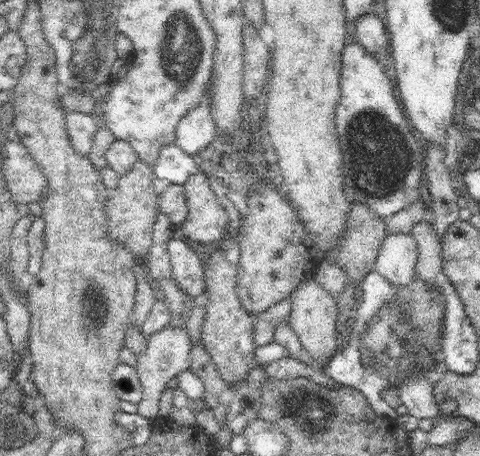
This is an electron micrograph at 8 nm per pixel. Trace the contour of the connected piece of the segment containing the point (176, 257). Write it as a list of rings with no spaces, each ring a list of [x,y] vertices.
[[[173,234],[167,244],[167,250],[171,258],[171,268],[173,268],[173,280],[177,282],[177,286],[191,298],[203,300],[205,264],[199,262],[193,248],[187,246],[185,238],[181,236]]]

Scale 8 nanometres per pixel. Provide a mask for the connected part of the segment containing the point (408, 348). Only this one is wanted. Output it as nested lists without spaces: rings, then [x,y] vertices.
[[[375,270],[367,274],[359,288],[361,304],[355,312],[353,322],[355,330],[351,330],[349,334],[347,348],[343,348],[337,358],[331,358],[325,370],[321,372],[335,380],[337,384],[361,392],[369,402],[371,412],[395,422],[399,418],[397,412],[389,408],[379,394],[385,392],[391,384],[397,386],[409,380],[411,376],[429,376],[435,370],[437,364],[435,358],[443,358],[441,354],[441,336],[445,322],[443,294],[441,288],[437,288],[437,282],[435,286],[427,286],[417,276],[405,288],[395,288]]]

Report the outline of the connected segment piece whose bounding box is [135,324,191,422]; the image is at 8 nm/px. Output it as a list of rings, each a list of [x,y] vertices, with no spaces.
[[[169,324],[161,332],[155,332],[151,338],[147,338],[147,348],[145,348],[145,352],[137,354],[137,366],[135,366],[135,370],[139,374],[141,388],[143,388],[141,402],[137,404],[137,416],[151,420],[151,422],[157,418],[159,396],[165,390],[165,384],[173,376],[179,376],[181,372],[189,370],[189,350],[191,350],[191,342],[189,342],[189,336],[185,332],[185,326],[173,328]]]

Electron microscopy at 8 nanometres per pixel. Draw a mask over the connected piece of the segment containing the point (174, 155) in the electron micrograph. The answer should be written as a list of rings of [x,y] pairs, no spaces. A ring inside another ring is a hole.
[[[175,144],[163,146],[153,166],[153,176],[157,176],[157,180],[167,180],[173,186],[183,186],[189,176],[195,176],[197,172],[199,166],[193,162],[193,158],[183,154]]]

